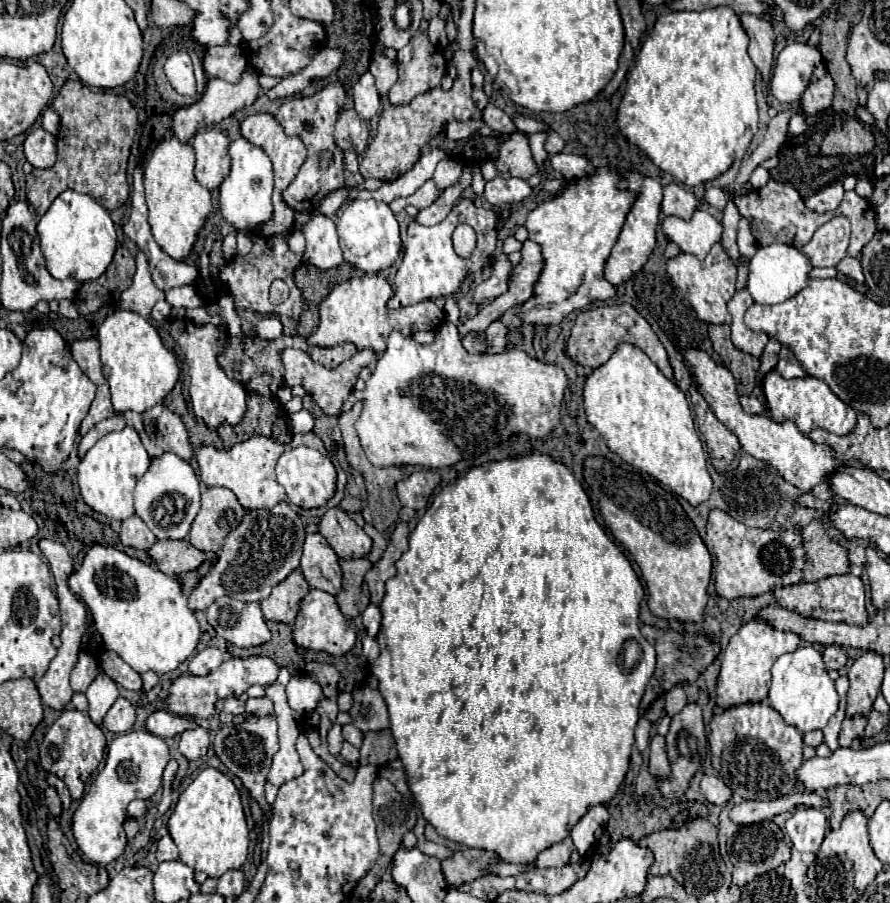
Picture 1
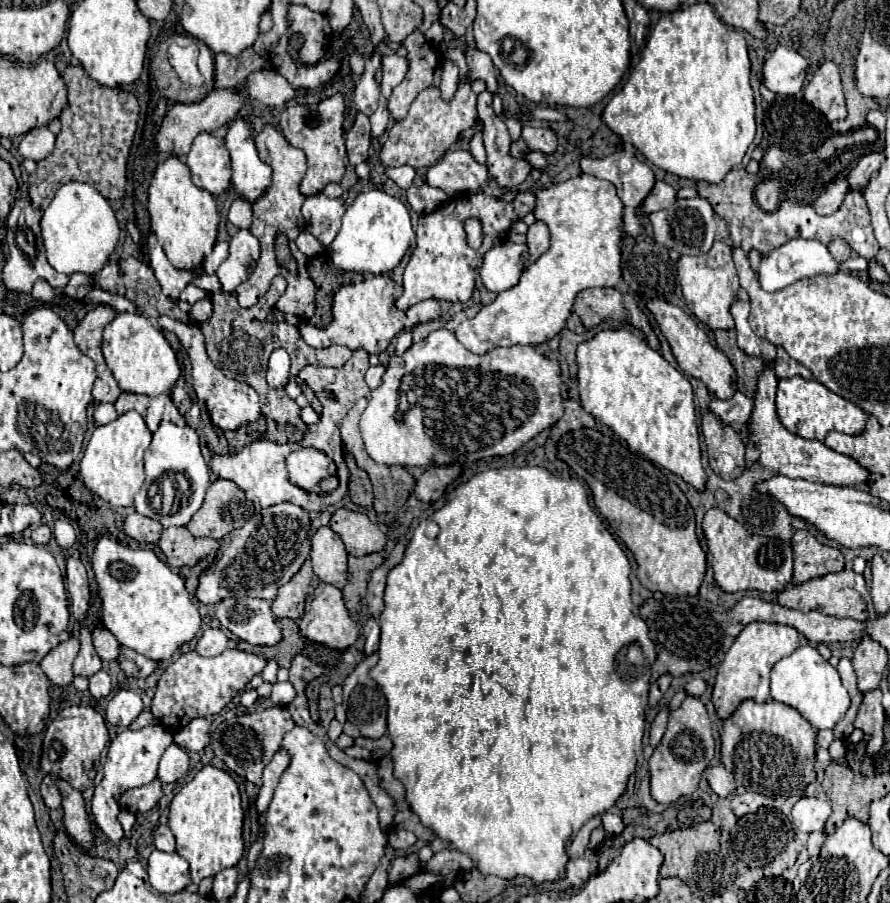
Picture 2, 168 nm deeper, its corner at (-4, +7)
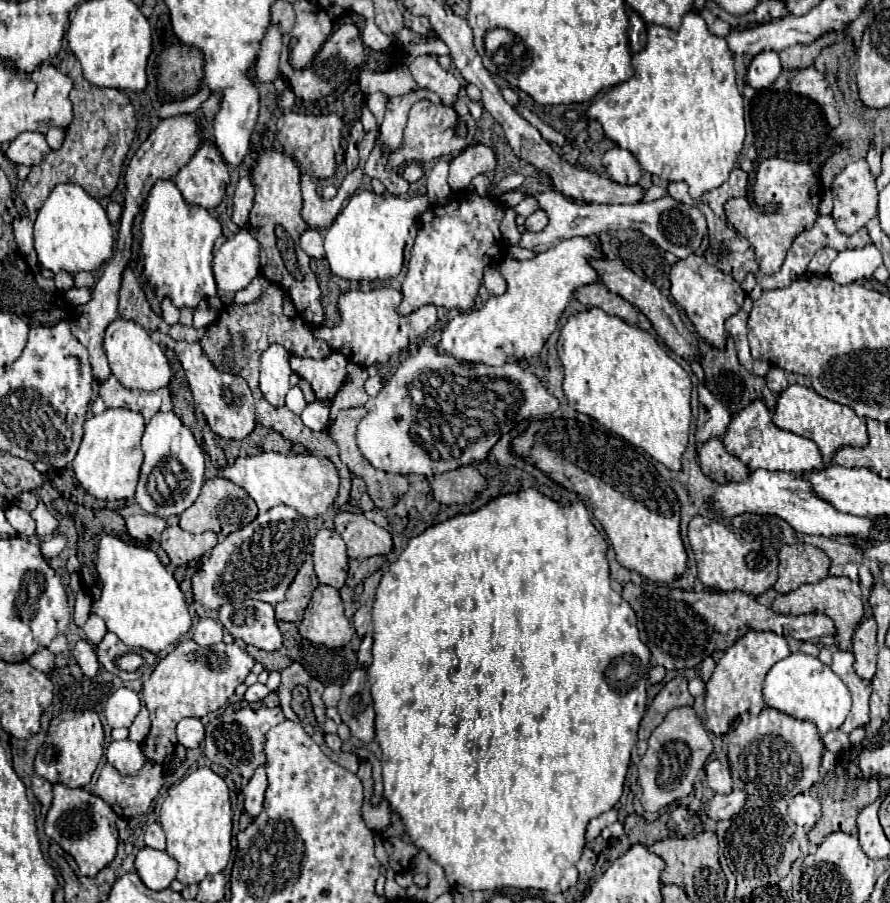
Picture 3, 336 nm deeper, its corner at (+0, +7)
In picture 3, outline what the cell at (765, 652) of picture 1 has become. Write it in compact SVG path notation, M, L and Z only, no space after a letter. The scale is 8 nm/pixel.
M748 630L746 634L742 634L718 660L714 674L706 684L706 694L704 694L706 728L716 736L722 736L728 732L730 722L738 714L742 712L758 714L764 708L764 698L762 698L764 678L768 670L788 654L790 654L790 648L782 634L758 632L758 630Z

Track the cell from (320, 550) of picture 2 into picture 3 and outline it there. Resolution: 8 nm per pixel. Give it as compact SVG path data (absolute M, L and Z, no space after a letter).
M320 530L316 534L312 558L318 582L340 590L348 572L348 556L346 544L336 530Z

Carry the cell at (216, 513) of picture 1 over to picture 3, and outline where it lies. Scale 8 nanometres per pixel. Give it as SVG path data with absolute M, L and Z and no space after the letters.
M212 478L212 480L204 482L200 498L180 516L180 528L186 532L192 532L192 534L214 532L220 538L224 538L230 532L240 530L246 524L250 524L256 518L256 514L258 514L258 508L254 504L254 500L240 486L232 484L226 478Z

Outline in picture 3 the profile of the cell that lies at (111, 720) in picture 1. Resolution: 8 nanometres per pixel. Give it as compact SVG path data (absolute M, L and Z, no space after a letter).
M118 688L114 694L110 694L104 708L104 716L110 728L120 728L120 726L128 728L138 712L140 712L140 696L138 692L128 688Z

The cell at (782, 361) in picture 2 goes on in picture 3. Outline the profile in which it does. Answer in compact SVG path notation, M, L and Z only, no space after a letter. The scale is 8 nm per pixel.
M772 366L770 372L766 374L766 384L768 384L768 388L770 388L774 394L780 394L780 392L782 392L786 386L790 386L792 382L800 382L800 384L804 384L804 386L810 386L808 378L804 378L804 376L792 376L792 374L788 374L786 370L782 370L782 368L778 368L778 366Z

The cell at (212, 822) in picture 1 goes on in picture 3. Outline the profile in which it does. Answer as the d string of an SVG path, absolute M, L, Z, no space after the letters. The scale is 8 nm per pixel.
M198 768L178 786L170 788L160 824L166 832L166 852L180 864L176 880L184 886L198 884L206 874L218 874L226 868L232 854L232 806L228 784L210 768Z

